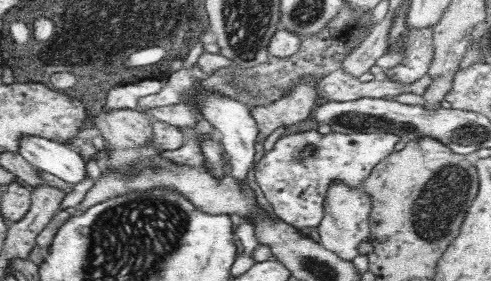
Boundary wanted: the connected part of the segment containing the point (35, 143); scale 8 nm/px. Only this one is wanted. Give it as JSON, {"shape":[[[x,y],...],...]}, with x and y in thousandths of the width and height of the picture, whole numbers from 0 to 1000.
{"shape":[[[55,480],[41,491],[37,541],[75,605],[108,619],[145,662],[175,633],[177,580],[141,512]]]}

